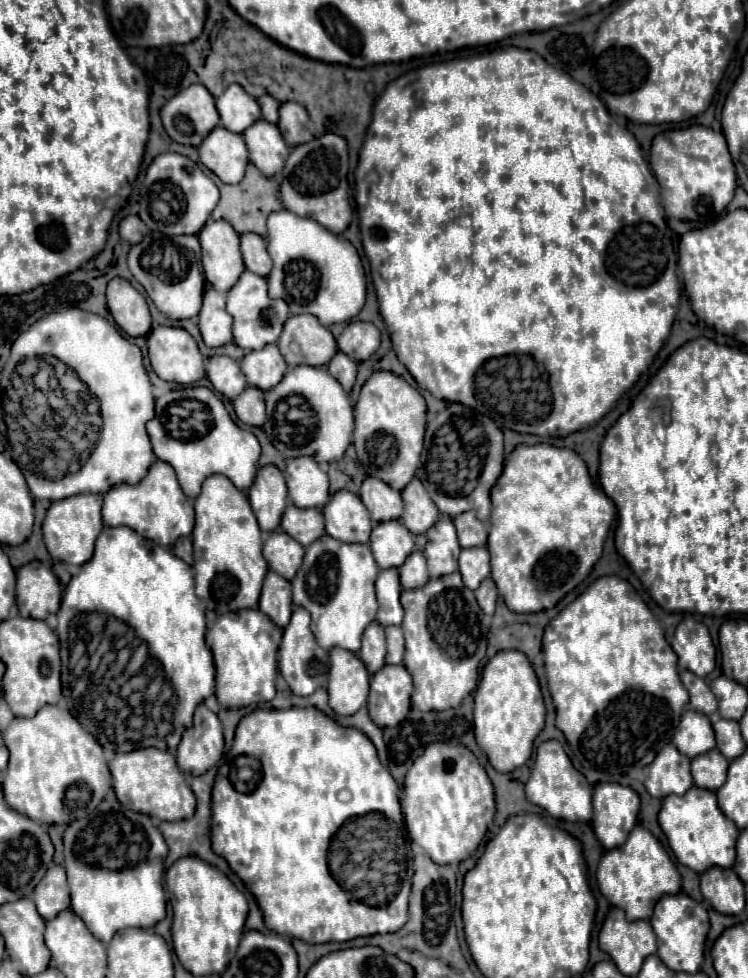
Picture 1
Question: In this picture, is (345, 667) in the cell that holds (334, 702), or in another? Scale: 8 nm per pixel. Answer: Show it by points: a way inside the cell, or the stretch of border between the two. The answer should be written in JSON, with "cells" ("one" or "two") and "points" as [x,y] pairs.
{"cells":"one","points":[[337,685]]}

